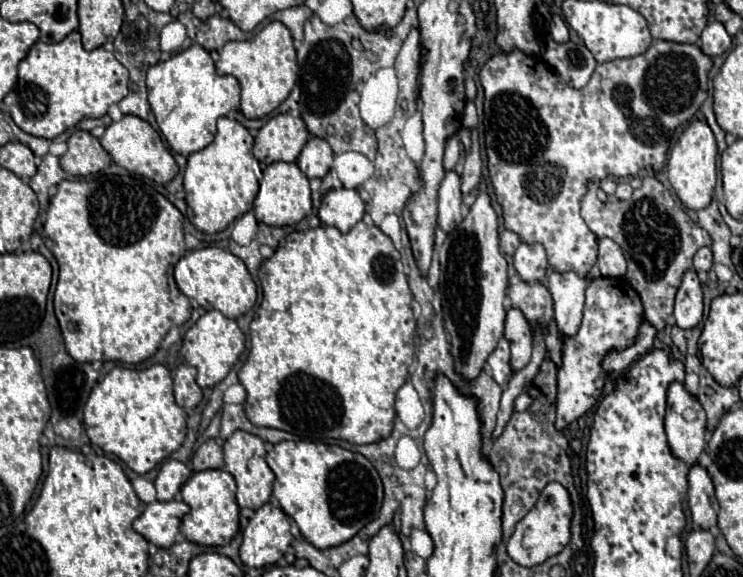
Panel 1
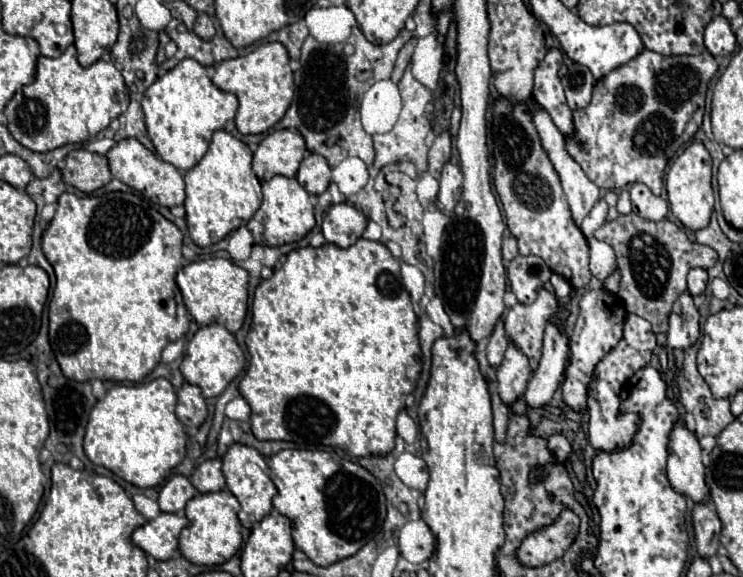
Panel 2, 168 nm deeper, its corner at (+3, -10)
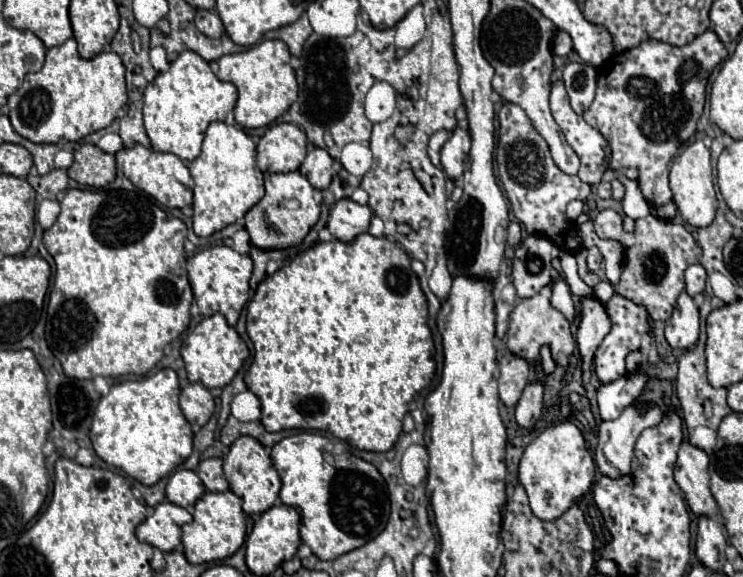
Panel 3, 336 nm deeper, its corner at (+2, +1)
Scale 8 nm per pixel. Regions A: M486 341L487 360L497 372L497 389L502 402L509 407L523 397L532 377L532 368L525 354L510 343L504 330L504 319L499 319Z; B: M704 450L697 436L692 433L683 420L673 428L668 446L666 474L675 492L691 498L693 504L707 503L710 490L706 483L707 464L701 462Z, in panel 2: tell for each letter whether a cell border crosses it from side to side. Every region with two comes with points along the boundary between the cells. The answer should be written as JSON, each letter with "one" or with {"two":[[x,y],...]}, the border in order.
{"A":{"two":[[509,342],[502,359],[493,368]]},"B":"one"}

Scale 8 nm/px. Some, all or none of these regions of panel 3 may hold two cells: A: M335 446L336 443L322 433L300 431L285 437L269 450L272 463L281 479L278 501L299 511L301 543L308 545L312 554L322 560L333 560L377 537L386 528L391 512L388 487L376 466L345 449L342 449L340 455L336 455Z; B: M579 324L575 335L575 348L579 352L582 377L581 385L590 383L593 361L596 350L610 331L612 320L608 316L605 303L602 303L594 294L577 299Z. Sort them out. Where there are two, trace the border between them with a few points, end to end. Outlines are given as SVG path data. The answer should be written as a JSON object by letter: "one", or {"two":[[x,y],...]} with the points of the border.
{"A":"one","B":"one"}

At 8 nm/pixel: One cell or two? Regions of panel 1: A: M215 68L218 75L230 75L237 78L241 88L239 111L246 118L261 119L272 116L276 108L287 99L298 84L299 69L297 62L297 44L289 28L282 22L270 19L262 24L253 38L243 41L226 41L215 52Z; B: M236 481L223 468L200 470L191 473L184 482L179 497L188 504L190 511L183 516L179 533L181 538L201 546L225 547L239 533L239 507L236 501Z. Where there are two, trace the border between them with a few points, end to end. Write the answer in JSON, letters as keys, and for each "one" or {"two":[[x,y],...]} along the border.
{"A":"one","B":"one"}

